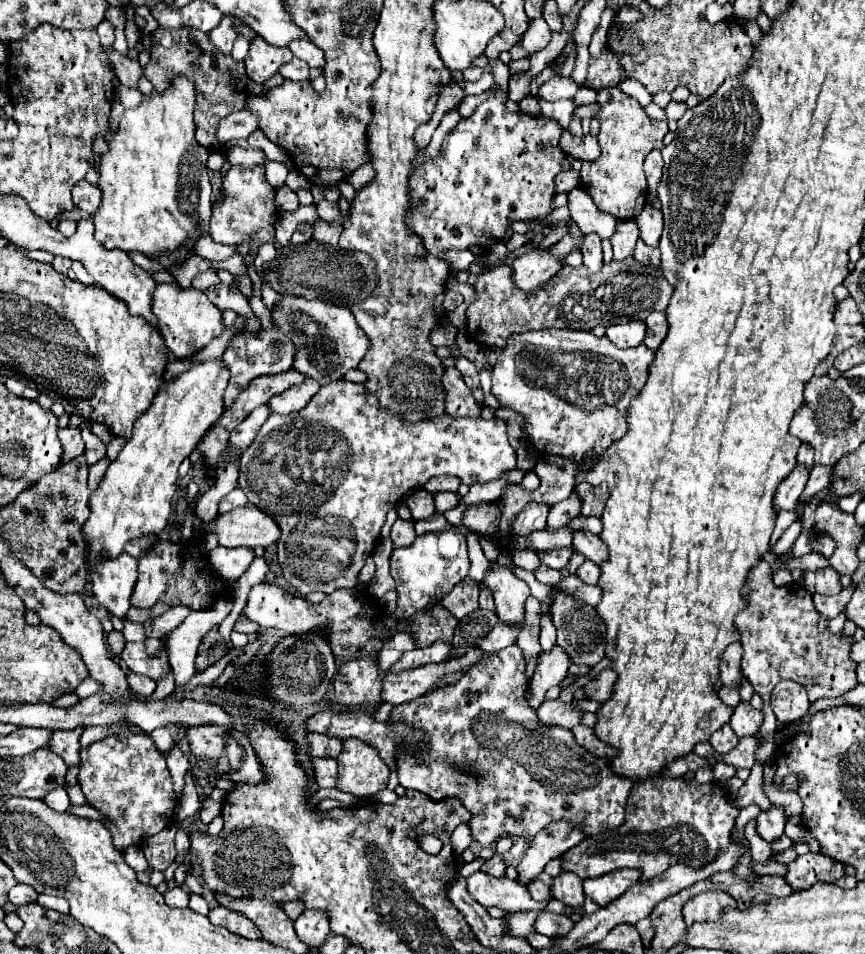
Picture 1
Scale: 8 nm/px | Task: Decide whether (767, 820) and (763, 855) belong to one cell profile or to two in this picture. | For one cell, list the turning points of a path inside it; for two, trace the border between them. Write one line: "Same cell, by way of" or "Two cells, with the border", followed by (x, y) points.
Two cells, with the border (757, 818), (758, 835), (762, 839), (764, 839), (764, 841), (771, 843)

